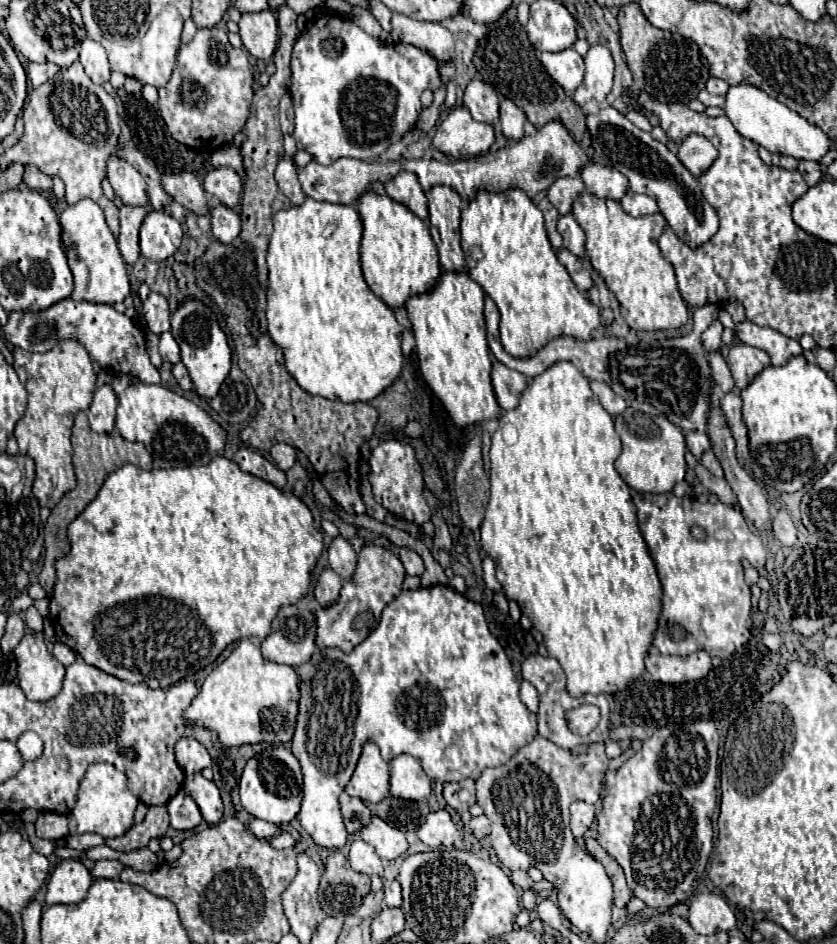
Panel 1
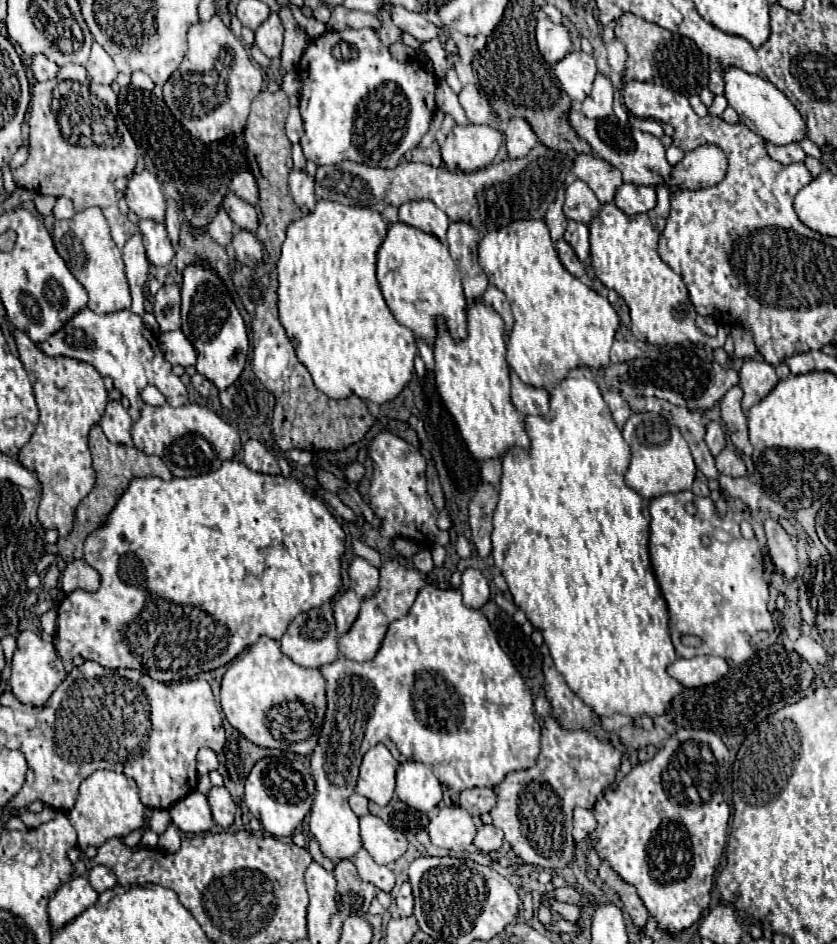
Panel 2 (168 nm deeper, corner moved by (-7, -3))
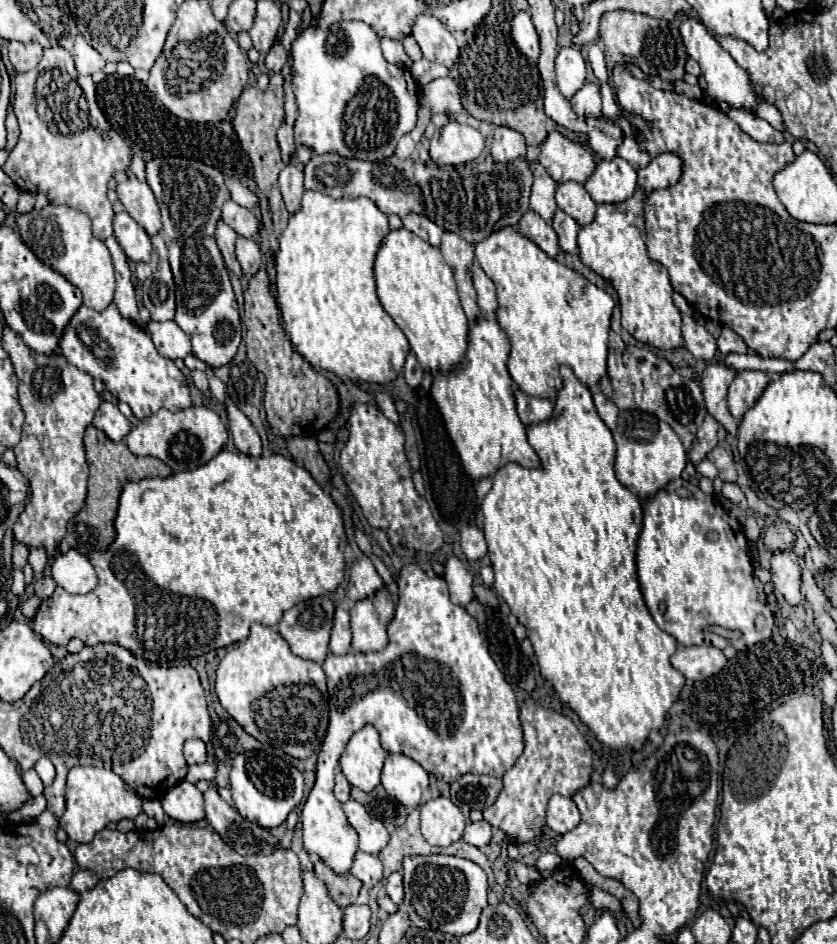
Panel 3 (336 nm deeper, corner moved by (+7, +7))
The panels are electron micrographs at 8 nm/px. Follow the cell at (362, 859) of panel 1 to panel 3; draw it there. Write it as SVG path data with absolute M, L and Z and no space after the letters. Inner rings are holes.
M357 852L353 866L351 866L351 874L355 878L359 878L365 886L375 886L381 878L383 878L383 864L375 854L367 854L367 852Z

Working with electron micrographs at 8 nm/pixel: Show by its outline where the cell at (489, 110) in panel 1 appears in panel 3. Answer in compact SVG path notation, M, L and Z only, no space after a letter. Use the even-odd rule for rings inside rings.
M437 78L425 86L421 86L421 104L429 106L431 112L461 112L461 94L457 82L453 78Z

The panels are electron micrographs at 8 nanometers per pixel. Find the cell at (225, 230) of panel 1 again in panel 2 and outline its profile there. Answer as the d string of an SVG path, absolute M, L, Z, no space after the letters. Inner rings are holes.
M237 230L233 238L233 250L241 264L255 268L263 262L263 246L261 242L247 230Z

